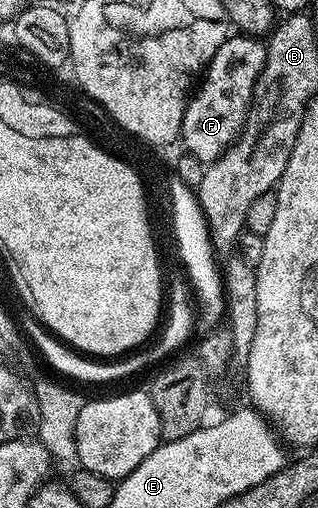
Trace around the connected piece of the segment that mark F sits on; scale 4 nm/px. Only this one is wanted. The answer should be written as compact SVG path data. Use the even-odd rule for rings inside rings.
M239 32L228 36L221 48L217 48L197 89L187 100L181 142L182 145L187 145L185 150L188 155L204 164L210 164L222 157L238 140L243 133L243 127L247 125L247 115L253 105L256 83L265 68L266 60L267 42L259 36L248 36Z

